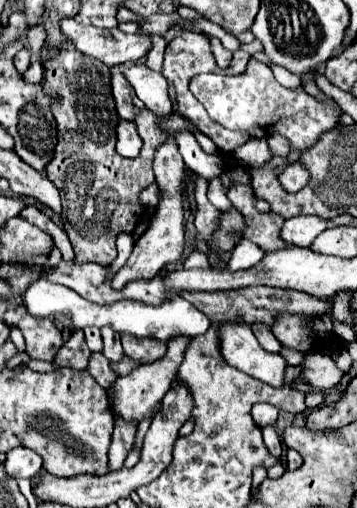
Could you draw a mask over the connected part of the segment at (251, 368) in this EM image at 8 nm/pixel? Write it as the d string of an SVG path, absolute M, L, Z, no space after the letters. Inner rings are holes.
M223 324L221 326L221 352L231 366L247 372L249 376L273 388L283 386L287 360L281 354L263 350L249 326Z

